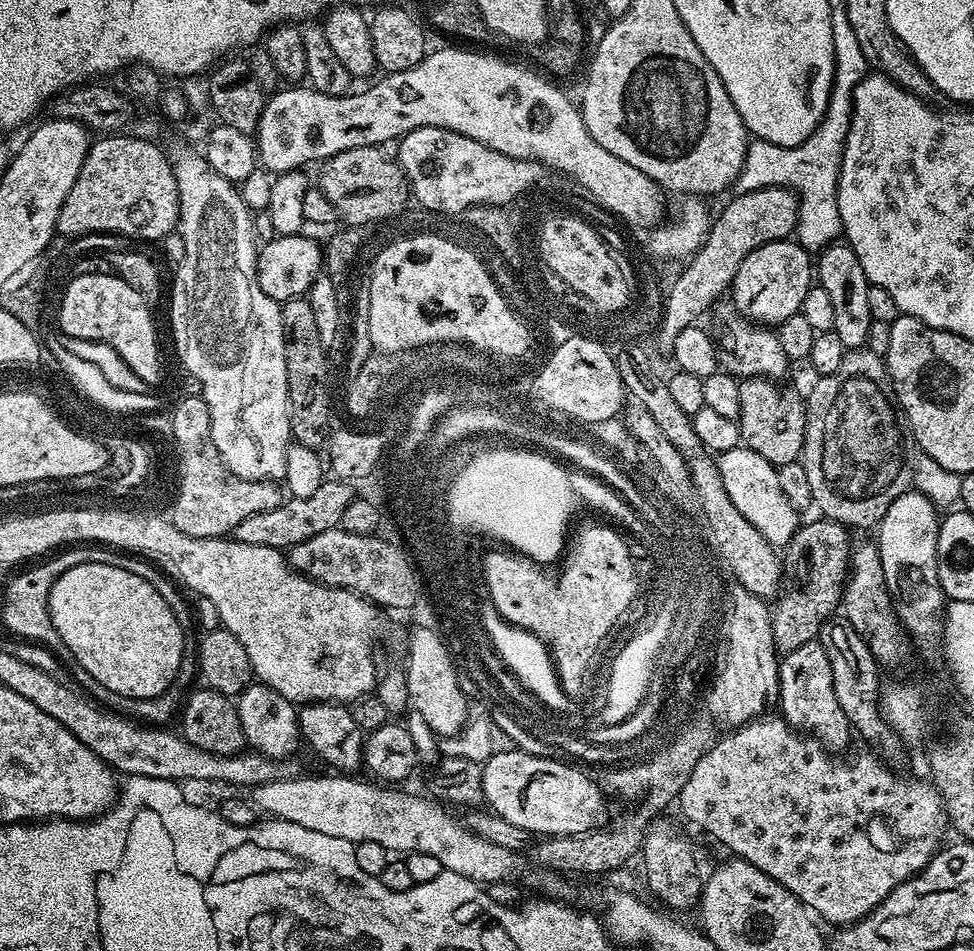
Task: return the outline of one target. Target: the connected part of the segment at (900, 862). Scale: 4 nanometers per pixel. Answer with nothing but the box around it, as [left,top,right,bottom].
[678,714,950,926]

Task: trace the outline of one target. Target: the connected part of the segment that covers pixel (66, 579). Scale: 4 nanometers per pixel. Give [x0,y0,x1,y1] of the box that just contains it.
[49,564,185,700]

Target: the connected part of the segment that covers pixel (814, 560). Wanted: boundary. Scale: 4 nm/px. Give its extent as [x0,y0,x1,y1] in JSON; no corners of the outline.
[772,518,852,656]

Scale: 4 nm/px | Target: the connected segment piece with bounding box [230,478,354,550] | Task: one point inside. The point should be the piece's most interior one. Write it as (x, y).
(297, 518)

